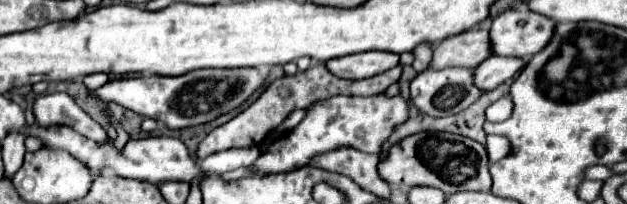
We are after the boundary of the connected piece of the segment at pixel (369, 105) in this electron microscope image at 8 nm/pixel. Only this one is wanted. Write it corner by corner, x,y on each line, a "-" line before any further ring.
383,93
373,97
337,95
337,97
321,99
307,109
307,115
297,127
275,139
249,169
251,173
259,173
259,175
289,173
307,167
313,157
341,147
351,147
363,153
379,155
383,143
391,137
393,129
397,125
403,125
407,119
409,119
409,105
401,95
399,97
387,97

